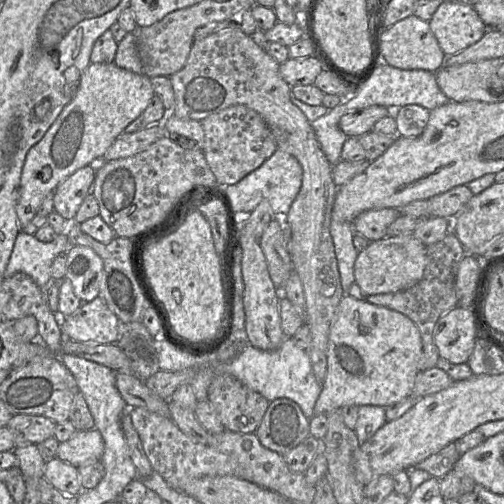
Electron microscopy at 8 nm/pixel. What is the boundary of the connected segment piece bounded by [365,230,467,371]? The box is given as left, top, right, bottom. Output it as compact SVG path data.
M451 230L442 240L426 246L427 263L423 277L417 284L395 293L375 294L365 298L371 304L404 314L416 324L422 339L422 353L418 362L419 371L436 367L440 358L439 350L434 342L433 331L439 318L458 306L455 279L459 263L466 254L465 248Z

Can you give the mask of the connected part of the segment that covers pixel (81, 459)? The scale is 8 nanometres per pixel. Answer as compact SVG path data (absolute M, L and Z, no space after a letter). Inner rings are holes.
M97 429L76 431L70 439L58 446L56 458L75 467L100 461L104 440Z

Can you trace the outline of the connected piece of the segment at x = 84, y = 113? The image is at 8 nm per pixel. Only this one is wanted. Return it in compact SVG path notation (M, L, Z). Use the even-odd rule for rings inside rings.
M113 62L89 64L80 78L78 89L72 100L63 108L42 139L33 145L26 154L20 178L19 197L15 208L20 230L37 214L44 197L48 193L54 192L60 183L78 169L103 161L106 151L124 132L124 129L147 108L154 95L151 80L144 74L125 70ZM44 167L51 169L50 178L46 181L42 181L39 177L39 173Z

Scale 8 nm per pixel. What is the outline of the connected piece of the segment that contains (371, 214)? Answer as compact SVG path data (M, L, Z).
M397 208L369 209L361 212L352 221L352 226L370 241L378 240L387 236L388 226L400 215Z

